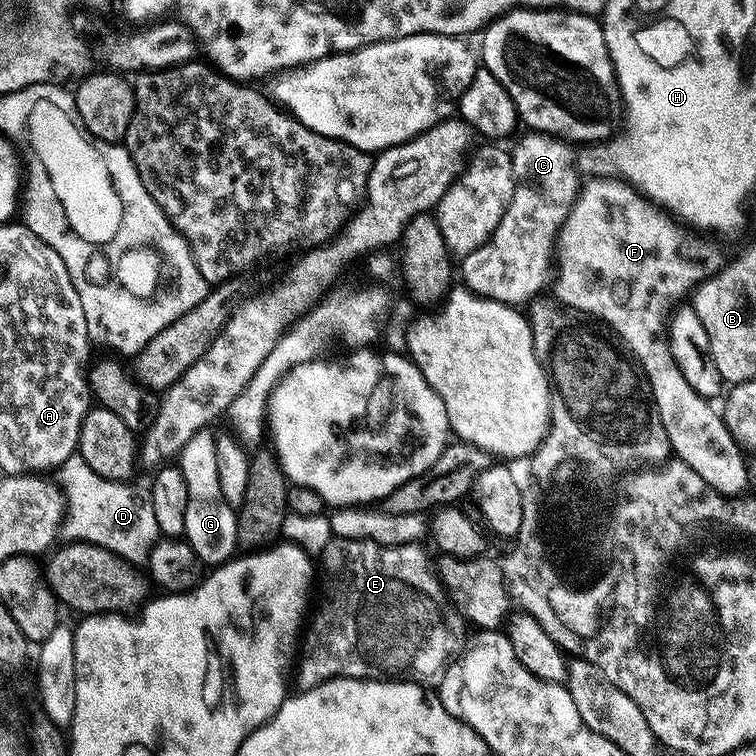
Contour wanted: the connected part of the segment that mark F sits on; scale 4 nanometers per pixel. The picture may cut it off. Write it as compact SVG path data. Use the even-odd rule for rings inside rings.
M592 178L587 181L588 184L579 189L576 193L576 201L572 203L572 209L561 225L560 231L554 243L554 279L550 284L551 295L563 307L577 313L583 314L585 317L591 318L593 321L599 322L601 325L607 326L611 331L626 337L626 346L632 353L637 365L642 369L642 375L648 379L648 384L652 388L652 396L656 399L656 416L662 418L662 426L666 426L666 444L667 447L673 448L675 459L682 461L686 466L690 466L690 470L694 470L694 474L698 474L698 478L702 478L708 487L715 492L723 492L725 494L740 494L745 491L744 488L748 484L748 468L744 465L745 453L741 447L736 444L734 437L731 436L730 430L724 424L724 417L719 411L716 412L711 408L713 406L707 399L699 396L698 391L686 382L682 376L678 363L674 362L674 356L671 354L671 348L668 345L668 329L670 317L673 315L674 309L681 303L680 299L687 297L689 293L700 287L709 276L715 276L726 263L726 255L712 240L703 240L700 236L695 236L692 232L684 232L685 225L677 222L668 212L660 207L659 204L652 203L647 196L640 195L631 184L625 184L619 178Z

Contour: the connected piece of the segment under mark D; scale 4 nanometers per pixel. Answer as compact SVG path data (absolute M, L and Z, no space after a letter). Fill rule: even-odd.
M79 454L66 458L60 464L58 475L58 487L64 493L64 521L59 535L68 542L102 546L129 564L147 565L148 555L161 539L151 495L147 491L139 492L135 483L107 480L102 474L94 474Z

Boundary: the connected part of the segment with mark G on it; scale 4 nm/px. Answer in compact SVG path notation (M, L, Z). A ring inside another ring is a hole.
M211 431L196 432L184 449L181 450L178 457L178 467L182 478L186 478L186 526L184 527L183 539L198 554L201 564L211 566L223 566L233 559L237 551L236 540L236 517L237 509L232 508L222 498L222 486L218 486L218 454L216 453L216 436Z

